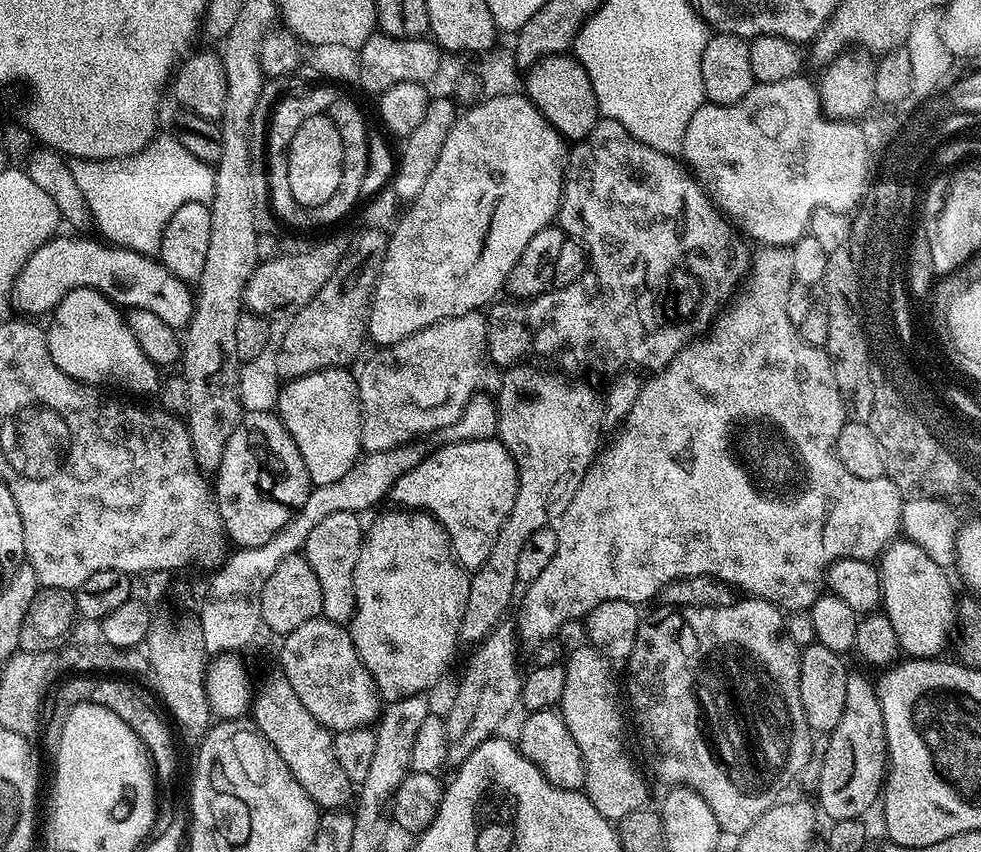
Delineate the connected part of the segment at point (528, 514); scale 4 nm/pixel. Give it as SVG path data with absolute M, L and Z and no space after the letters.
M513 366L507 369L503 373L500 393L494 396L498 413L496 431L500 443L506 446L516 463L518 494L514 498L514 510L510 510L508 520L502 522L502 530L498 530L498 538L494 538L494 550L490 550L490 558L486 558L486 562L482 562L482 566L471 573L470 598L466 598L466 614L462 614L460 627L460 639L465 645L479 645L505 619L504 611L511 606L516 588L518 592L518 554L522 546L526 546L530 534L559 521L602 448L600 424L604 420L604 408L601 397L596 397L588 388L579 388L576 384L559 380L564 379L559 375L551 376L548 372L539 372L532 367L536 366Z

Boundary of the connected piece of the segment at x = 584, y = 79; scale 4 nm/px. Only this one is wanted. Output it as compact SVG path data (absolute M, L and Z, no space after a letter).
M571 55L547 56L527 71L528 89L526 95L534 107L546 118L546 122L564 137L565 141L584 140L601 119L596 106L594 86L579 60Z

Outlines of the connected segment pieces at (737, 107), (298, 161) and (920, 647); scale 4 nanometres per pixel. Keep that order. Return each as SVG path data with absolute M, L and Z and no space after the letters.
M801 74L794 78L786 78L786 82L770 82L769 84L756 84L747 92L744 97L733 104L713 104L706 102L698 110L694 110L694 118L690 118L690 126L686 126L686 138L684 139L684 147L682 149L682 160L690 169L693 176L702 185L705 192L708 193L713 204L728 217L729 221L745 237L757 240L760 246L792 246L797 240L803 238L809 231L811 216L820 208L820 202L828 196L820 196L820 194L828 194L830 184L832 184L832 174L836 174L836 170L844 168L844 148L852 148L854 154L858 154L856 150L862 148L863 130L859 123L852 120L841 120L833 118L826 114L826 109L820 102L820 89L815 83L812 84L806 78L807 75Z
M315 116L298 126L298 134L288 147L288 181L290 194L301 208L322 206L338 190L338 182L342 182L342 138L338 138L331 116Z
M896 538L878 557L880 574L880 598L882 611L890 618L890 626L894 626L894 634L898 634L901 649L912 658L936 658L944 647L949 647L950 637L956 623L956 605L958 596L952 593L952 584L948 581L948 572L930 558L926 550L922 550L914 541L907 538Z

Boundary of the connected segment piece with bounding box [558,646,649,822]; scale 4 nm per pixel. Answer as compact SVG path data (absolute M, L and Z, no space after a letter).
M589 646L567 653L563 666L566 670L566 690L562 690L558 711L564 717L570 734L574 734L574 742L578 742L578 750L584 759L583 791L598 814L619 822L626 818L626 814L634 814L649 802L648 784L628 753L624 712L620 709L622 688L616 685L616 676L612 673L613 661Z

